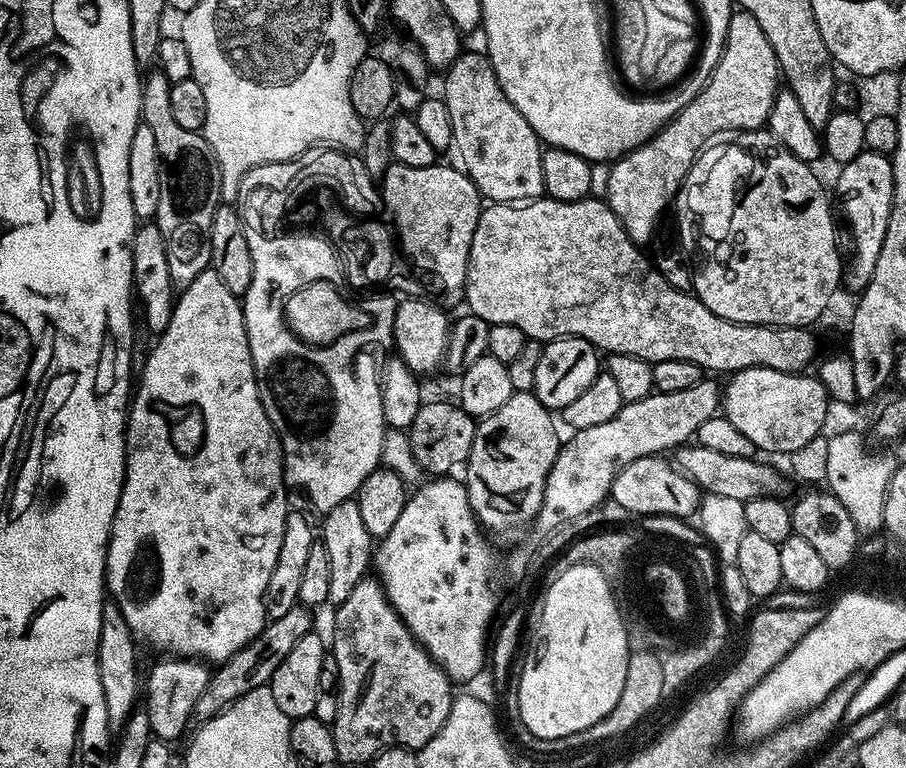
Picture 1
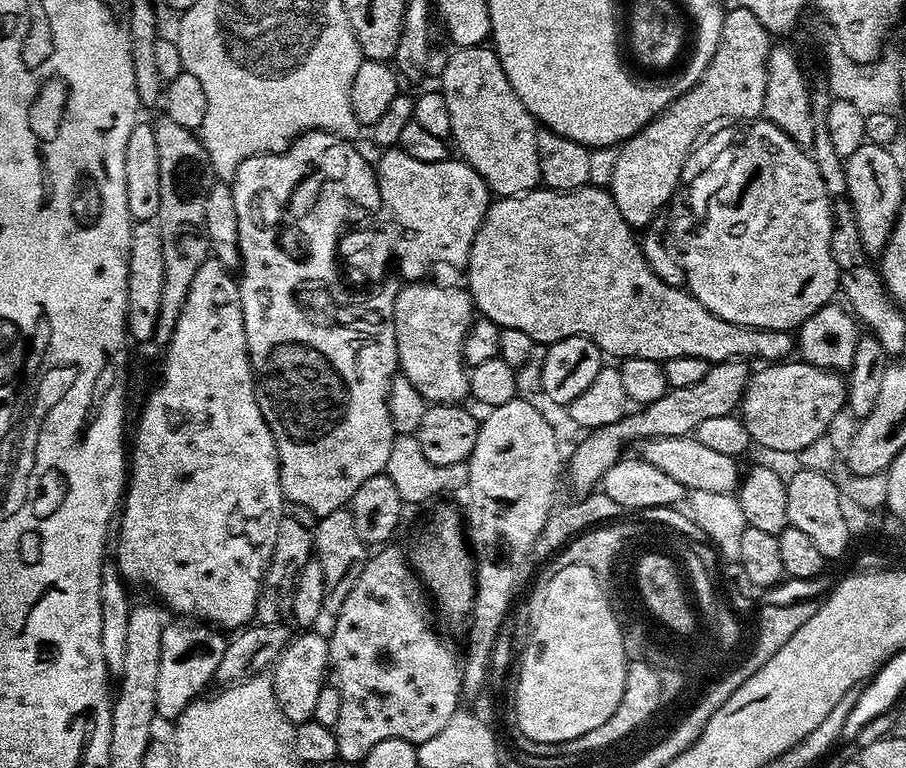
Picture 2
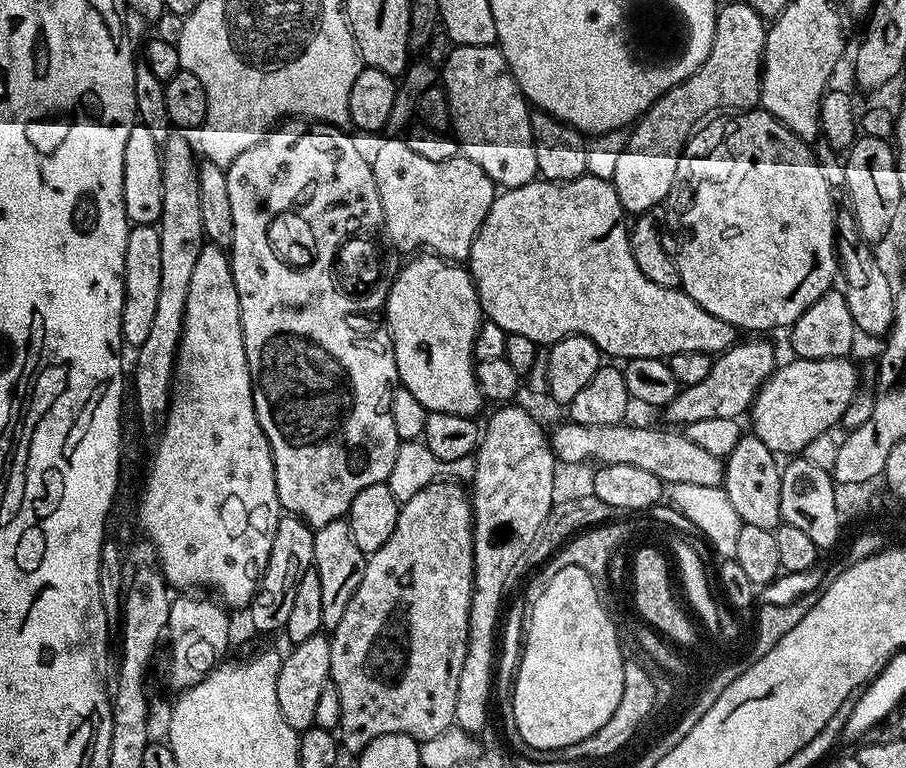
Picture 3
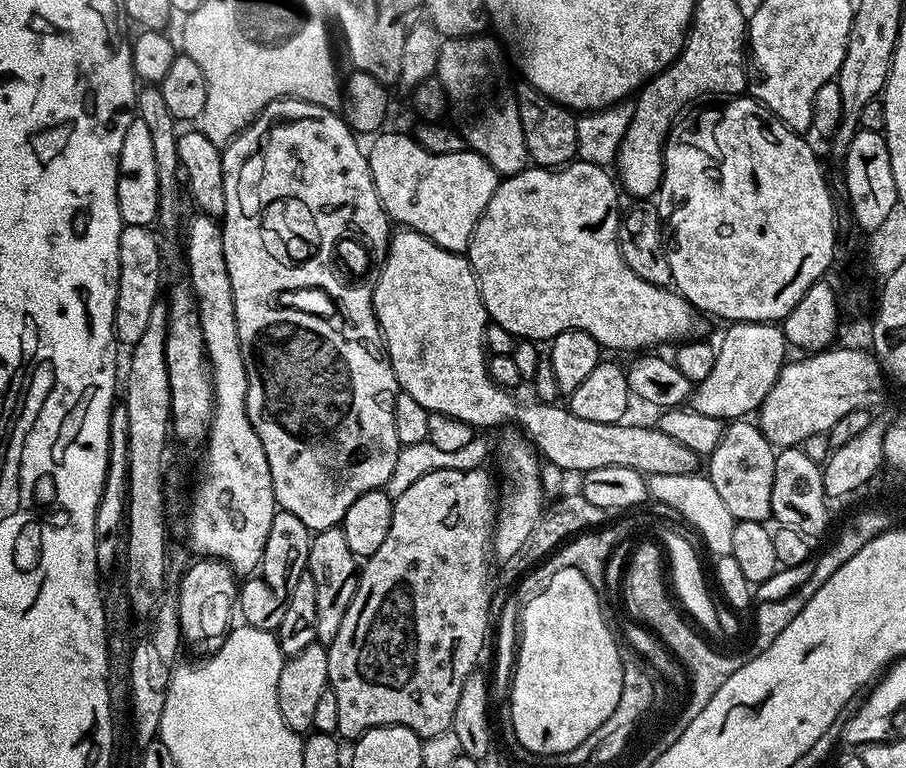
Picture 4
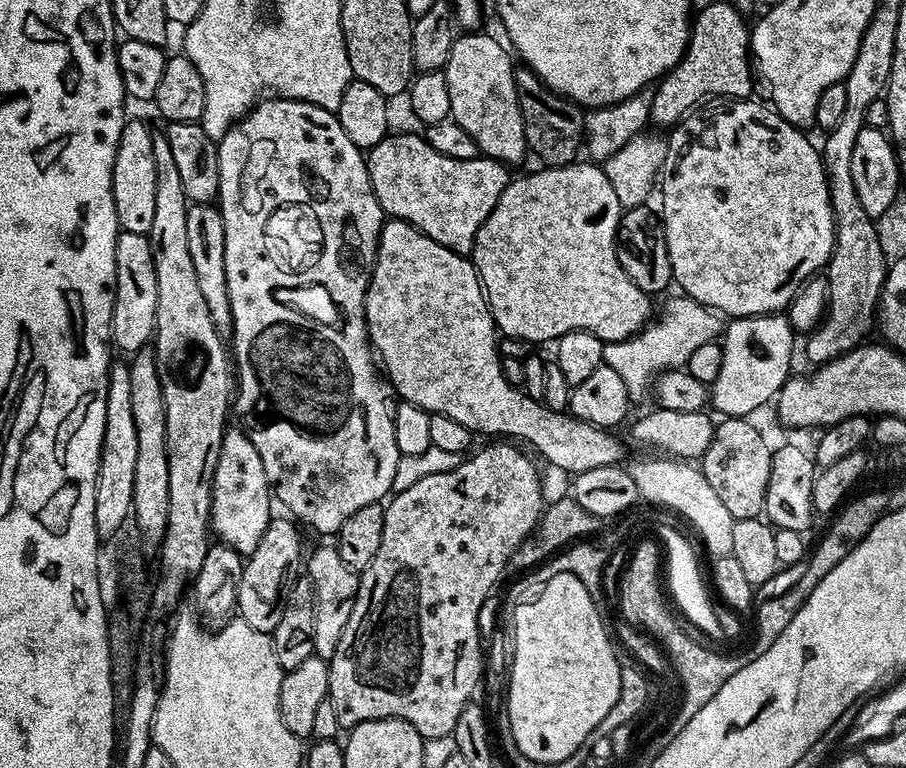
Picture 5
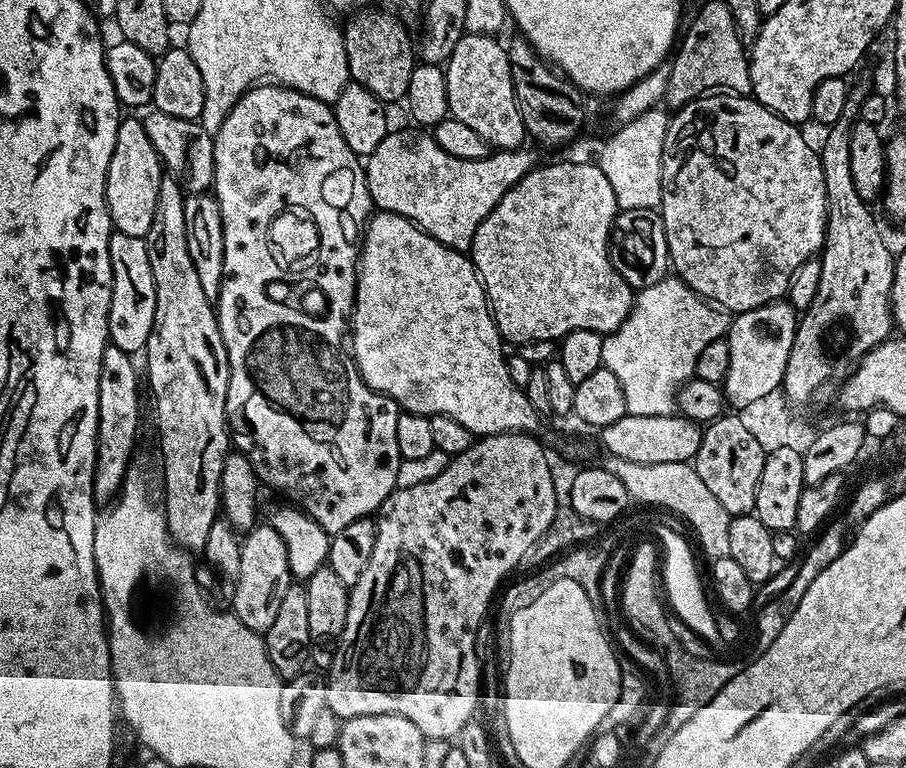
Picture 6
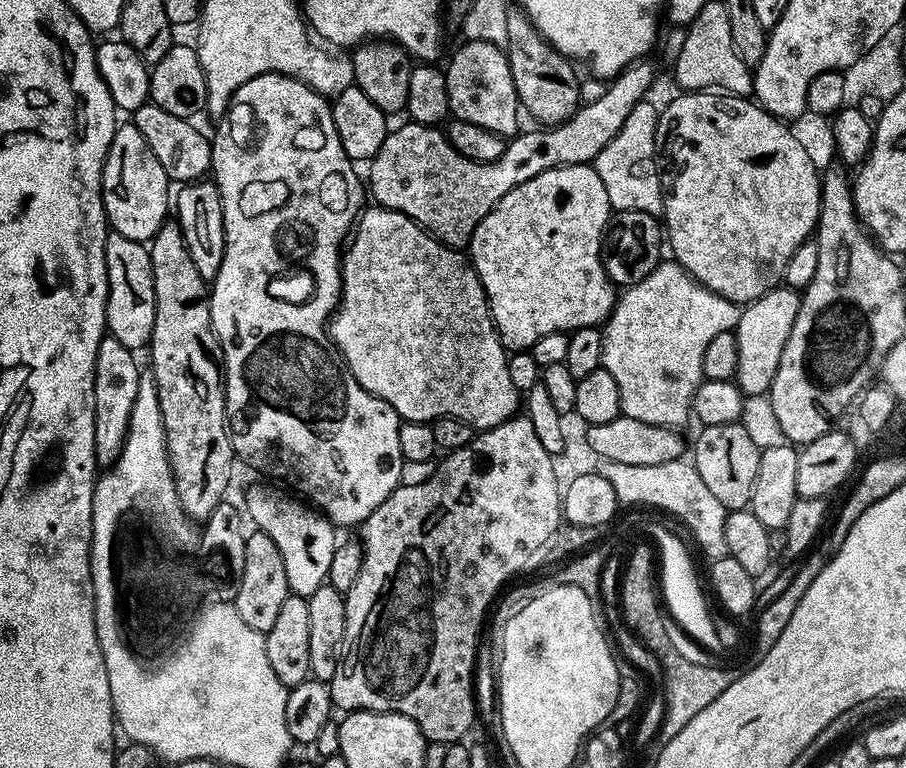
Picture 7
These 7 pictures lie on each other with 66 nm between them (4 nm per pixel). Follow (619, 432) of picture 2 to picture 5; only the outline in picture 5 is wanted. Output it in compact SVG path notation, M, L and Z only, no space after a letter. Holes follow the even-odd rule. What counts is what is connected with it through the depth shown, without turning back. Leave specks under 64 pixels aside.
M784 314L729 319L722 332L722 370L710 386L711 411L724 418L748 418L763 404L771 405L793 371L792 336L792 323Z

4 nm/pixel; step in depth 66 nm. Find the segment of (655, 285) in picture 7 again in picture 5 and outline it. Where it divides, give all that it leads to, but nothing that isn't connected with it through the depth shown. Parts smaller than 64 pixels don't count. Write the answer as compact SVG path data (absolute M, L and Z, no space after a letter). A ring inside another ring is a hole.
M675 295L661 308L659 305L658 311L639 332L625 340L605 343L604 363L618 373L622 382L626 382L629 401L636 402L647 392L649 395L657 376L669 372L671 368L684 368L690 354L694 354L698 346L706 346L706 342L716 340L721 335L722 320L713 309L691 300L689 296Z

